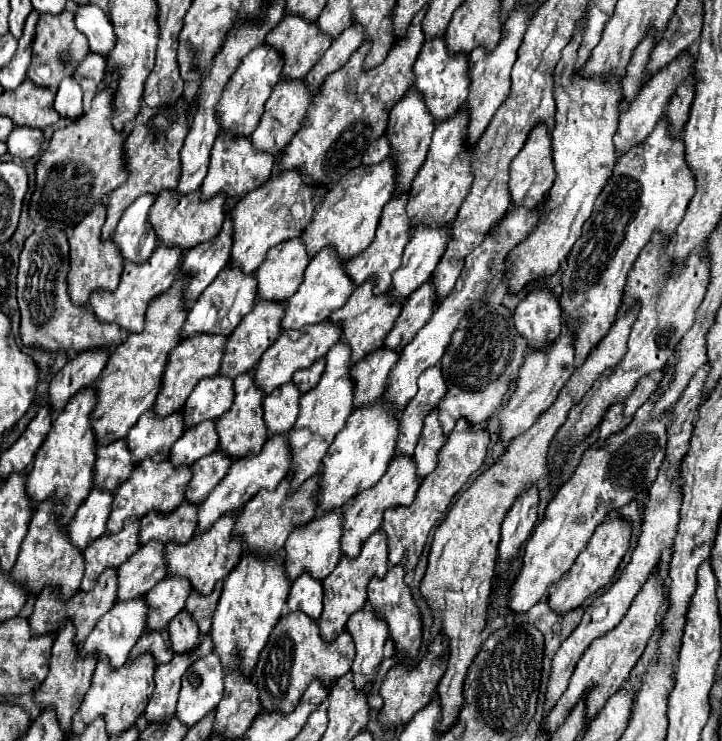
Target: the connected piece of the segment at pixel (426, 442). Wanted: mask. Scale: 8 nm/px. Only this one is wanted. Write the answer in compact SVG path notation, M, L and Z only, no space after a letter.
M433 410L423 420L423 430L421 430L419 442L417 442L415 452L413 452L413 460L417 466L417 478L419 480L433 472L433 466L437 464L437 454L439 454L443 444L445 444L445 434L441 430L437 410Z

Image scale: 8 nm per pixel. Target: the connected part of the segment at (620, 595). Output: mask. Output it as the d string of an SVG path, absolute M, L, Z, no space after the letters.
M661 466L657 480L653 482L653 486L649 488L649 494L653 494L653 498L657 498L657 506L649 506L649 510L645 510L645 518L643 518L643 526L641 526L641 534L639 534L639 542L637 548L633 550L631 562L627 564L627 568L621 572L619 580L601 596L595 598L593 604L585 610L581 624L571 632L571 636L561 644L561 648L557 650L557 654L551 660L551 672L549 672L549 680L547 680L547 690L545 690L545 702L543 702L543 710L545 710L545 718L549 716L549 712L555 708L557 700L563 696L563 692L567 690L569 678L575 670L577 660L583 656L583 652L589 648L589 644L595 638L601 638L603 634L607 634L609 630L613 630L621 618L625 616L625 612L629 610L633 598L637 596L637 592L641 590L643 582L647 582L649 574L653 572L653 568L659 564L661 558L661 550L663 548L671 548L673 546L673 532L677 532L677 514L679 514L679 500L681 500L681 480L677 482L669 482L665 478L665 466Z

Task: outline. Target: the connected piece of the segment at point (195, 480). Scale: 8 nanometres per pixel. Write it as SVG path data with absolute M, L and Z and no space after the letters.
M215 450L211 456L201 458L201 462L195 462L191 466L193 478L187 484L185 502L189 504L203 502L209 496L209 492L223 480L229 466L231 466L229 458L221 458L219 450Z

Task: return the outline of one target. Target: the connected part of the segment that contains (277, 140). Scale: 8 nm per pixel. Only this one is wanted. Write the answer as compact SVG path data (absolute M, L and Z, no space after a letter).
M299 80L299 82L277 82L277 86L273 88L269 100L265 102L265 114L261 116L261 122L257 126L257 130L251 134L251 144L255 150L259 152L269 152L269 154L277 154L281 152L289 138L293 138L293 134L299 130L301 126L301 120L305 116L305 110L309 108L309 102L311 102L311 96L307 86L305 86L305 80Z

